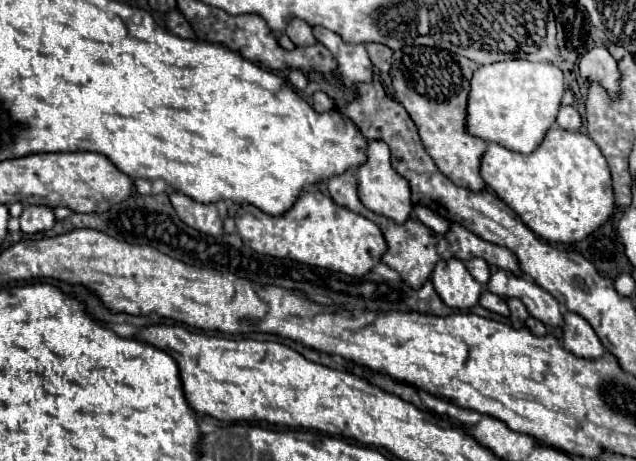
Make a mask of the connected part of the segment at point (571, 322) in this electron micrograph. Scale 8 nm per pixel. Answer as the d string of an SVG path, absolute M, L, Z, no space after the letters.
M565 313L563 347L583 359L599 359L605 355L605 347L593 333L593 327L577 313Z

